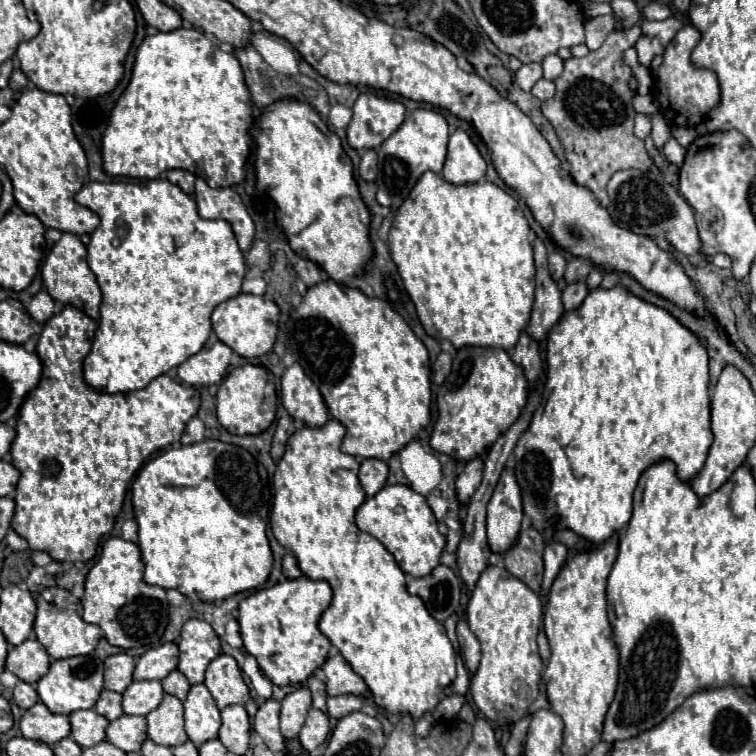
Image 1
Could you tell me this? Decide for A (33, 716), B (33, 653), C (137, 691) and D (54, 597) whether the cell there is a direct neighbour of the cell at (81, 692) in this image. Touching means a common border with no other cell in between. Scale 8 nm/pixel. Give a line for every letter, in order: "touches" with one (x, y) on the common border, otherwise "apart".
A: touches (50, 710)
B: touches (45, 674)
C: apart
D: touches (72, 656)

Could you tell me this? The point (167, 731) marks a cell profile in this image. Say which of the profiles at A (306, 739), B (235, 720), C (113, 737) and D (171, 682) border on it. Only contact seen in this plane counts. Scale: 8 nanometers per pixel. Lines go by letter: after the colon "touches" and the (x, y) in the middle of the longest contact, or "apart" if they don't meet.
A: apart
B: apart
C: touches (147, 726)
D: touches (174, 696)

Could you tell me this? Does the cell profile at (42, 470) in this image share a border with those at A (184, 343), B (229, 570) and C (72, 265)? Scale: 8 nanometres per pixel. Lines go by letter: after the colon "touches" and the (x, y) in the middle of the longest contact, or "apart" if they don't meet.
A: touches (102, 390)
B: touches (147, 461)
C: touches (82, 310)

